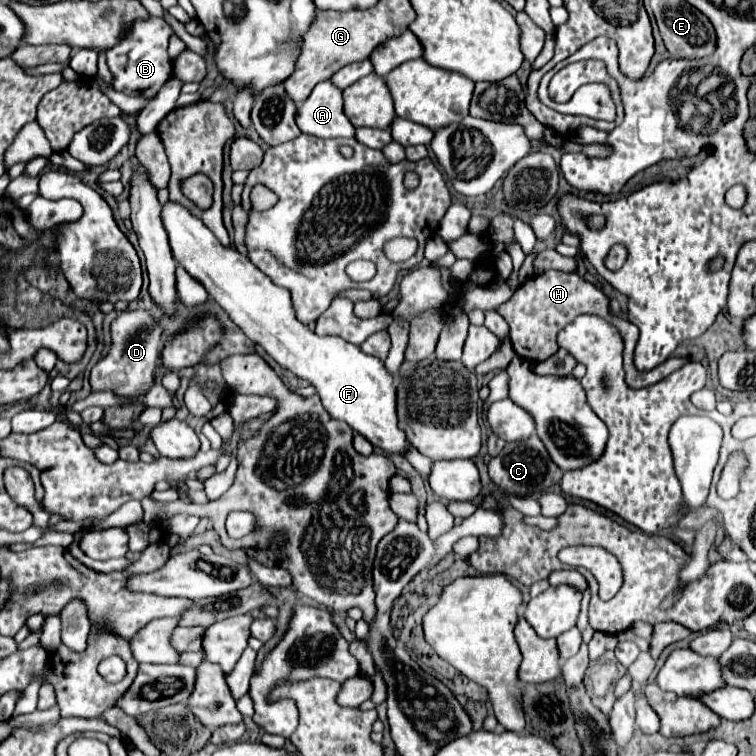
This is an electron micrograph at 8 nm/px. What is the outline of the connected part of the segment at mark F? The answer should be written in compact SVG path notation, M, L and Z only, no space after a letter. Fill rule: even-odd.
M169 200L161 210L161 222L177 264L205 286L209 296L229 314L247 338L261 344L277 364L291 370L297 378L309 380L317 388L323 408L331 418L347 422L357 434L363 434L373 446L387 454L405 456L411 450L407 434L397 424L397 390L393 376L379 358L363 354L355 344L343 338L317 336L301 324L295 318L289 290L275 286L245 254L219 244L215 234L185 206Z

